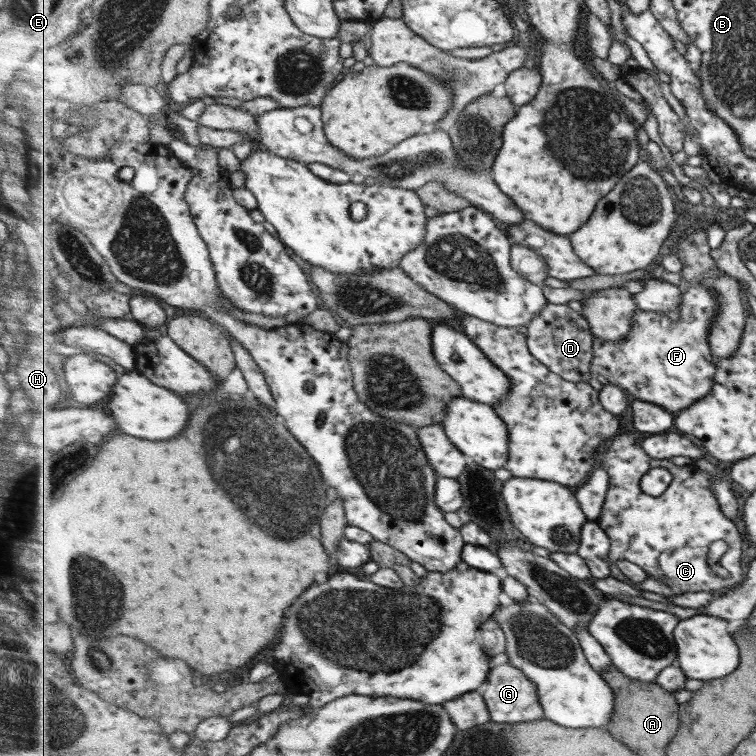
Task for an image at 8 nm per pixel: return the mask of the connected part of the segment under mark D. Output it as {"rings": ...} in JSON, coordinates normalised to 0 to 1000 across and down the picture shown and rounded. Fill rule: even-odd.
{"rings":[[[749,402],[721,405],[721,415],[713,414],[710,421],[697,431],[697,452],[702,468],[712,474],[729,491],[741,495],[754,505],[782,505],[786,496],[782,480],[786,475],[786,450],[788,446],[780,434],[780,426],[771,415],[761,413]]]}

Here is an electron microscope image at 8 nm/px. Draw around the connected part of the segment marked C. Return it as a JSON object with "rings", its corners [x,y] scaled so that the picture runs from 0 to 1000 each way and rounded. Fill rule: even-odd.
{"rings":[[[816,573],[810,579],[803,595],[795,595],[790,601],[790,616],[799,619],[807,630],[807,644],[798,668],[798,680],[790,689],[795,700],[800,700],[807,721],[808,762],[824,769],[845,782],[866,783],[877,790],[893,788],[907,783],[946,783],[956,782],[956,778],[968,779],[983,770],[987,757],[978,754],[980,746],[972,749],[975,765],[959,766],[947,762],[935,746],[938,722],[948,714],[959,714],[972,728],[972,743],[983,735],[983,712],[978,706],[978,698],[972,696],[963,680],[954,675],[951,660],[946,648],[942,647],[942,632],[939,627],[922,620],[917,615],[894,616],[885,608],[869,608],[856,602],[849,583],[837,581],[835,573]],[[861,619],[880,619],[889,628],[889,636],[881,648],[870,657],[858,656],[848,648],[848,632]],[[819,741],[831,741],[843,746],[856,759],[856,766],[845,771],[836,770],[816,751]]]}

